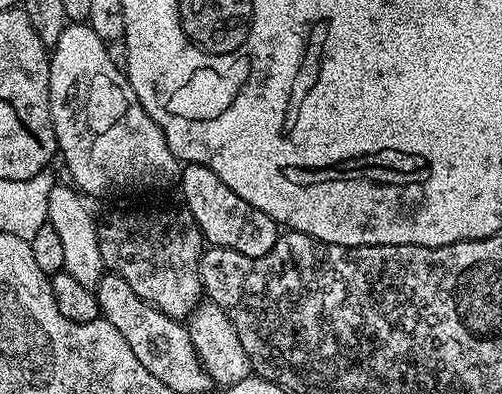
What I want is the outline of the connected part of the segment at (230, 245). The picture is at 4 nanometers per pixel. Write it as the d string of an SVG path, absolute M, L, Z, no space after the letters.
M183 164L180 169L180 186L182 185L182 197L184 208L190 212L192 219L202 232L202 240L207 246L219 249L231 249L240 251L240 255L249 257L263 257L272 251L276 239L280 236L280 226L260 207L252 207L252 203L240 199L228 183L220 179L208 167L203 165Z

